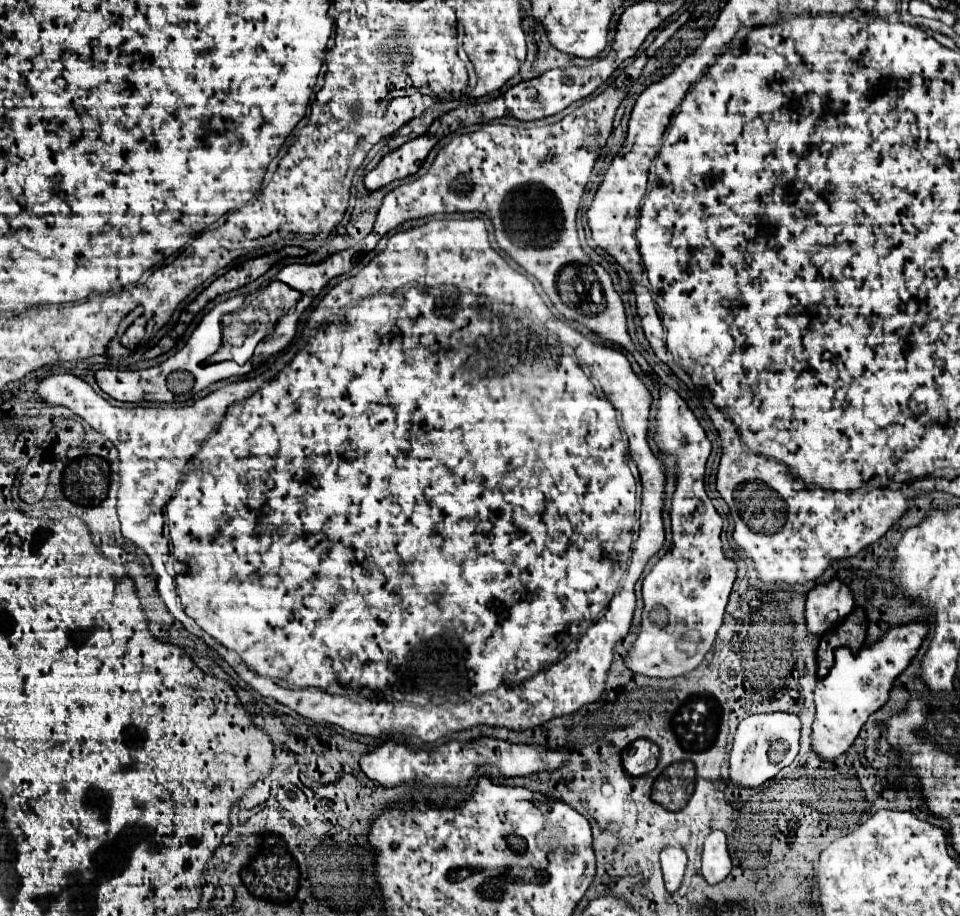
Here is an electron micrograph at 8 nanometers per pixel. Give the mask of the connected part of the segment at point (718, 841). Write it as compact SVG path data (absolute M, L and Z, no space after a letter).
M715 830L707 836L705 846L703 846L703 878L709 884L717 884L721 880L725 880L731 872L731 856L727 850L727 840L725 840L725 832Z

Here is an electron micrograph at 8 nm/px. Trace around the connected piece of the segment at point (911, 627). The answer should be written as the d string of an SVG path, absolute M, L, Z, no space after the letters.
M913 620L909 624L887 630L881 636L881 642L865 646L857 654L851 654L845 648L837 650L833 670L825 678L821 678L815 688L817 716L813 722L813 750L819 758L835 760L853 744L867 718L889 700L895 678L903 674L903 670L915 658L927 632L927 622Z

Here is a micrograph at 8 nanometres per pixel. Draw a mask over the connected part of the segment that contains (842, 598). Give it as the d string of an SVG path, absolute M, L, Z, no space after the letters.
M831 580L809 590L805 604L807 630L813 634L823 634L829 628L827 614L833 610L839 614L839 620L849 616L853 610L853 592L849 592L849 586L843 586L839 580Z

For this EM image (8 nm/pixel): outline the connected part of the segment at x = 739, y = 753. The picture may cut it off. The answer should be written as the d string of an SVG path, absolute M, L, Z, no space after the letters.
M773 712L773 714L755 714L745 718L735 734L733 750L731 750L731 782L737 786L755 788L765 780L773 778L781 768L789 766L799 754L799 738L801 738L801 720L789 712Z

